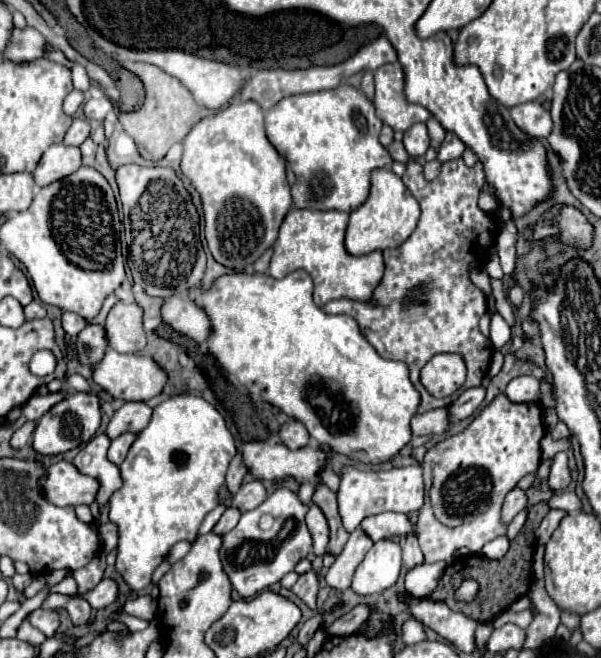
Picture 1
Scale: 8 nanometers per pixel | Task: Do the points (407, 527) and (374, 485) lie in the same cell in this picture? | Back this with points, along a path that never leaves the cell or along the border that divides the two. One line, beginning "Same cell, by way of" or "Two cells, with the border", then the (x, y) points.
Two cells, with the border (359, 527), (359, 524), (367, 516), (374, 516), (375, 514), (391, 512), (398, 512), (407, 515)

